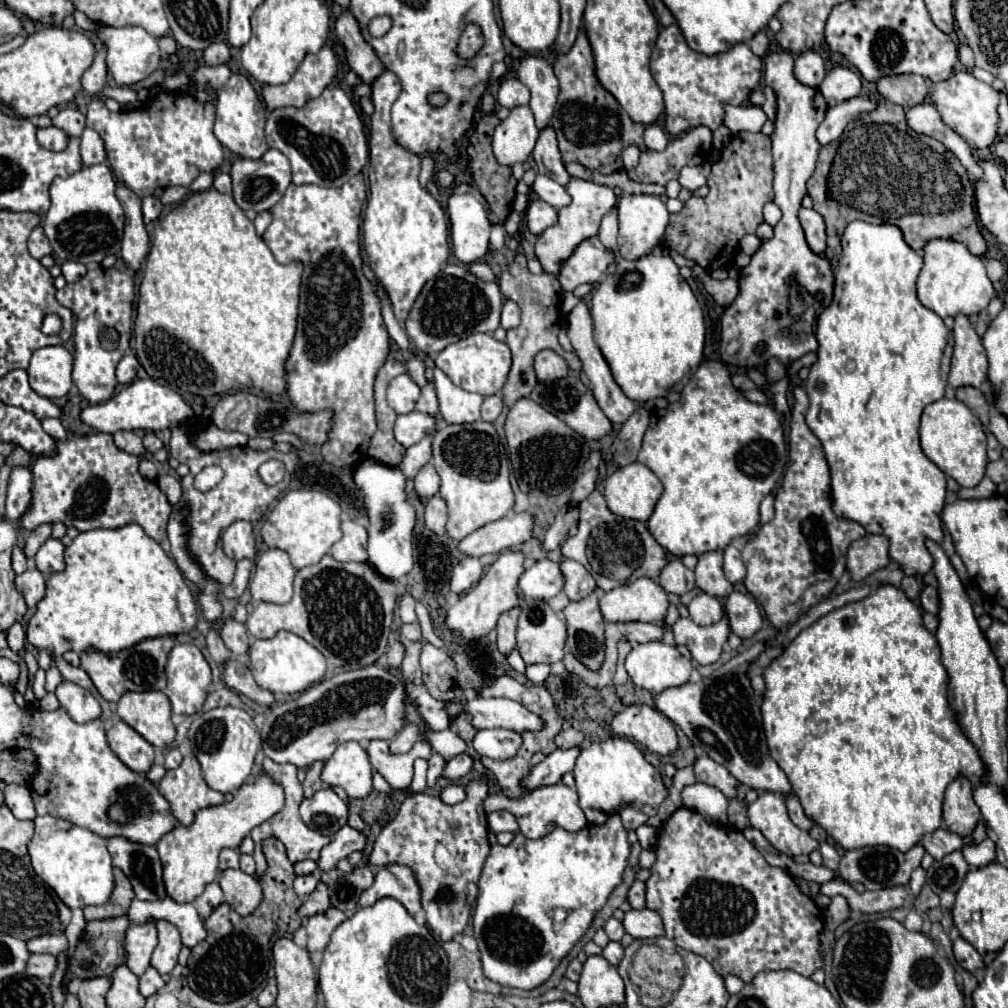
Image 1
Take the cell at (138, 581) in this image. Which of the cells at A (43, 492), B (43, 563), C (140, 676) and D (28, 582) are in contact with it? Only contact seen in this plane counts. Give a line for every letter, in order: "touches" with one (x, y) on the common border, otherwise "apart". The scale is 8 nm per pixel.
A: touches (123, 526)
B: touches (64, 563)
C: touches (125, 648)
D: touches (43, 595)

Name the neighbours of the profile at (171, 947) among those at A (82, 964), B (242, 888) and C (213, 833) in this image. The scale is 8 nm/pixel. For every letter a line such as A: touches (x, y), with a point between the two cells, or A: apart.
A: apart
B: apart
C: apart

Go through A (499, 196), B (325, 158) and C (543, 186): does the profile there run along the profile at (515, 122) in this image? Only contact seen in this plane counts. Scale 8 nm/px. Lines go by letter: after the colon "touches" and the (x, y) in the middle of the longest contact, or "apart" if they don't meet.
A: touches (492, 150)
B: apart
C: apart

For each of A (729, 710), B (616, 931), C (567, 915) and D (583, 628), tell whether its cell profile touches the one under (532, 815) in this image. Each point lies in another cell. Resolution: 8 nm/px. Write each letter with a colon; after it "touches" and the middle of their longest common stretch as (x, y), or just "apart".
A: apart
B: apart
C: touches (551, 830)
D: apart

